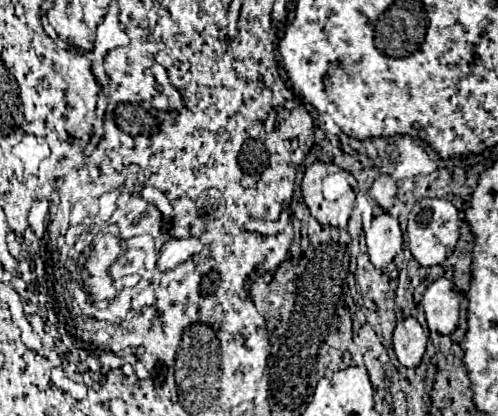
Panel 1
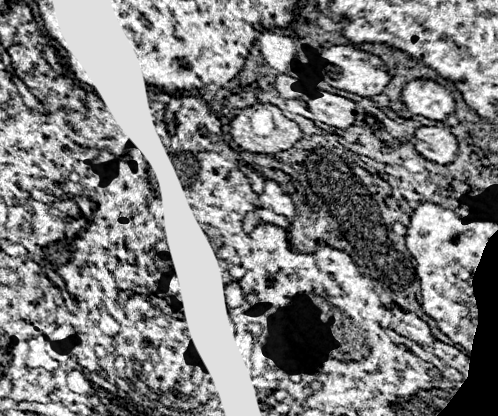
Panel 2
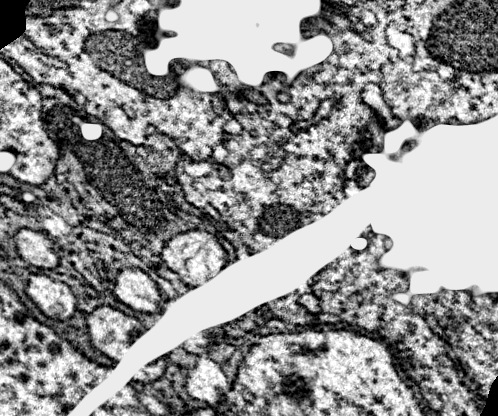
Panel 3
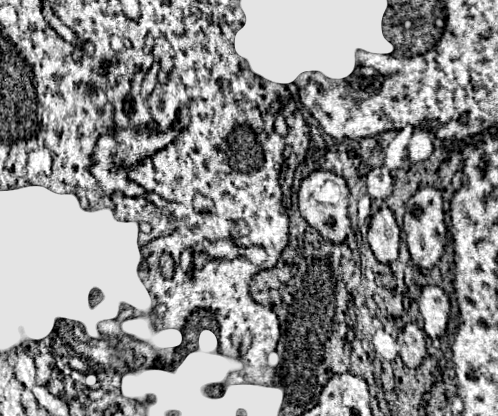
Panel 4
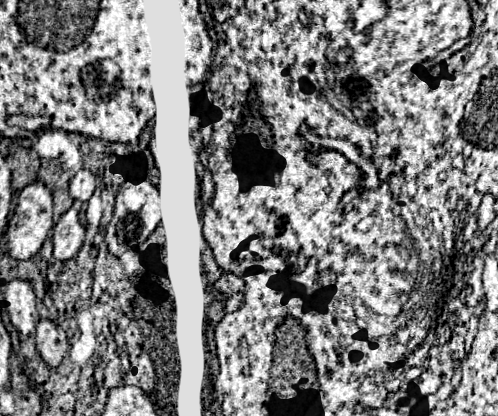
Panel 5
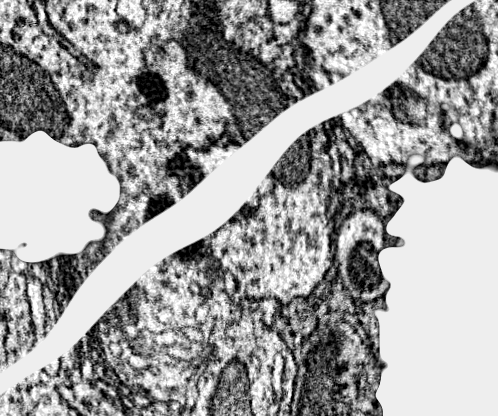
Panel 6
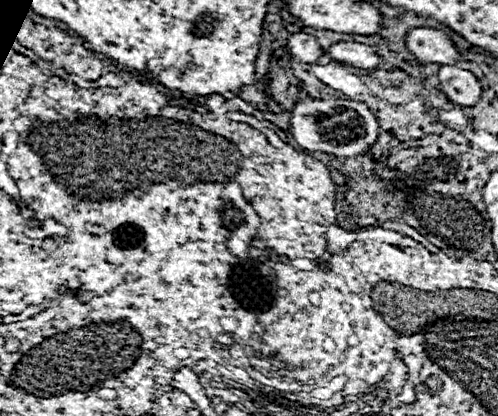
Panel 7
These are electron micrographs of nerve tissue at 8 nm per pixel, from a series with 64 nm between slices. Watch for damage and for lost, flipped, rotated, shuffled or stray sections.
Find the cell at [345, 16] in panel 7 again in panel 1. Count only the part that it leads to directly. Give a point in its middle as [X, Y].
[433, 226]

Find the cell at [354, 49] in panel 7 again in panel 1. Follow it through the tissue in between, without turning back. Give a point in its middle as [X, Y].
[384, 240]

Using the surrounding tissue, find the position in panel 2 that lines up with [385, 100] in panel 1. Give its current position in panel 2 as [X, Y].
[222, 32]

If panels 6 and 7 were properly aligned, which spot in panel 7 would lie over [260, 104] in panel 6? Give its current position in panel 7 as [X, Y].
[180, 147]

